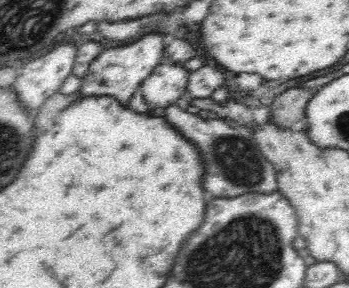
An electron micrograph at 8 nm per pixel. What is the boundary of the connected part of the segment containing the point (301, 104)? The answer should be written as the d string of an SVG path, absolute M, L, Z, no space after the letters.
M320 87L289 88L274 98L270 104L270 112L276 116L276 121L281 126L300 128L308 122L308 104L319 89Z

